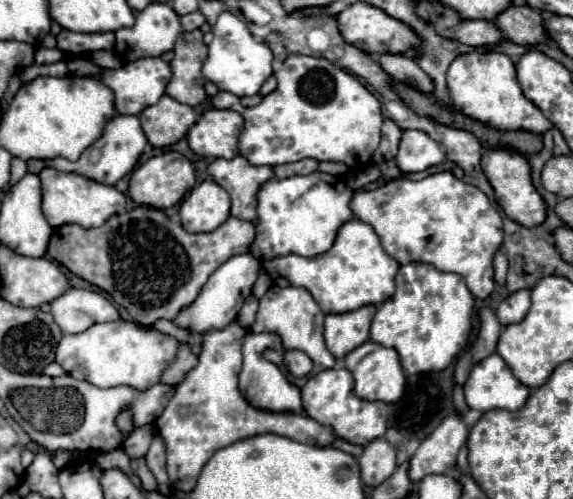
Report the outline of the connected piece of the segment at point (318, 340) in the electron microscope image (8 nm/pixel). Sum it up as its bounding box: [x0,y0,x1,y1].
[252,286,336,374]

